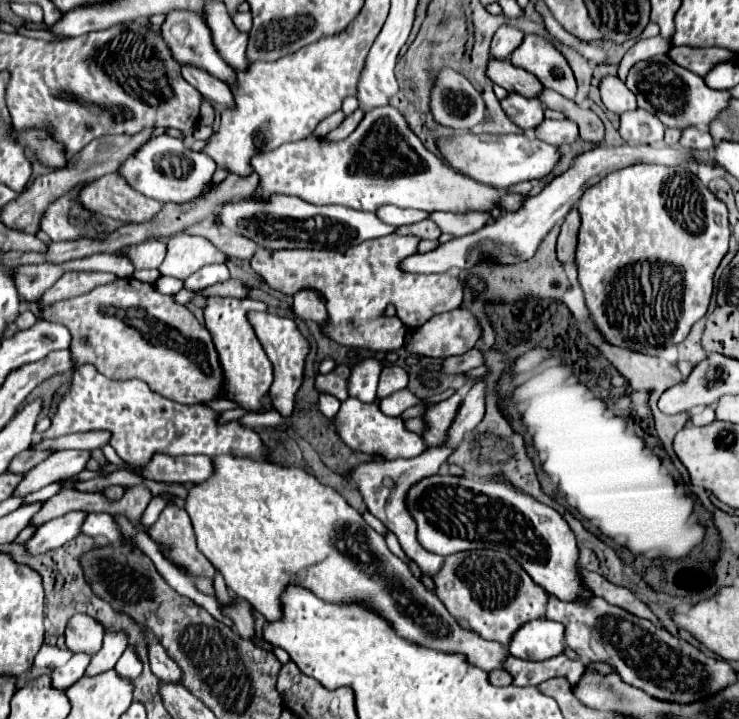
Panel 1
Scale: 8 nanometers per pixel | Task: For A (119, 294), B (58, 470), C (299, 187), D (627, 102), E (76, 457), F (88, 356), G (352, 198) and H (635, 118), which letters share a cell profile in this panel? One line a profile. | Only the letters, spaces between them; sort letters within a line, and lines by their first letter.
A F
B E
C G
D
H

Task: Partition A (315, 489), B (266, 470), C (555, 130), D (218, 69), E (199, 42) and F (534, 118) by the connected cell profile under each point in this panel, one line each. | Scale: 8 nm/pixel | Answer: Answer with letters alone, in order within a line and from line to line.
A B
C
D E
F

